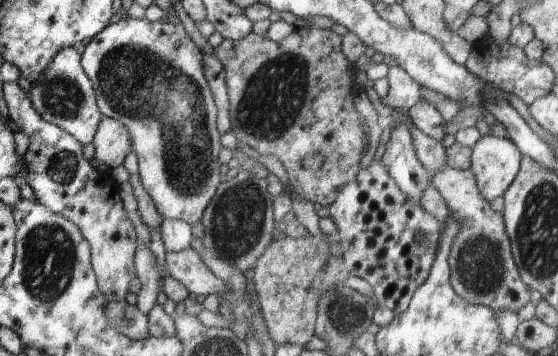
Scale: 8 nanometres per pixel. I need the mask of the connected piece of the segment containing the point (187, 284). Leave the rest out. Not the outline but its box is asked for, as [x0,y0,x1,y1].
[166,247,226,301]

